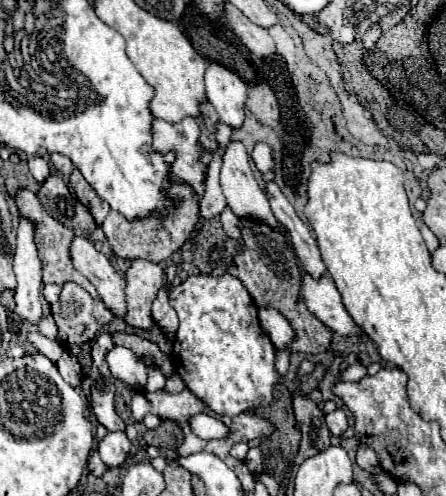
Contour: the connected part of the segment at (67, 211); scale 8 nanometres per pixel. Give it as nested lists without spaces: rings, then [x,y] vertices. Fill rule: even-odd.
[[[50,175],[38,189],[38,199],[44,205],[44,209],[62,225],[68,229],[80,231],[78,235],[92,235],[96,229],[94,217],[90,211],[76,199],[72,197],[68,185],[58,177]]]

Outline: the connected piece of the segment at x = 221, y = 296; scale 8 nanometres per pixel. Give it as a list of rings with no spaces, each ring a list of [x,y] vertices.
[[[192,275],[170,291],[170,305],[174,307],[180,319],[180,327],[174,339],[174,353],[172,353],[174,369],[198,399],[202,399],[214,413],[230,415],[230,417],[272,403],[274,399],[272,391],[280,379],[280,373],[274,367],[276,349],[270,337],[262,331],[258,321],[258,309],[254,307],[248,289],[242,285],[238,277],[234,275],[194,277]]]

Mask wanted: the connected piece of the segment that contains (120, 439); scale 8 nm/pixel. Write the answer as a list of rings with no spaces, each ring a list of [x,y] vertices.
[[[114,431],[114,433],[108,433],[100,443],[98,443],[98,451],[100,451],[100,457],[102,461],[108,465],[108,467],[118,467],[130,453],[130,439],[126,437],[126,433],[122,431]]]

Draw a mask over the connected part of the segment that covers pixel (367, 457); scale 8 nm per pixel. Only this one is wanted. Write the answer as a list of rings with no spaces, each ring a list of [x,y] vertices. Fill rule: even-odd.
[[[364,445],[358,447],[356,463],[358,463],[364,471],[370,471],[370,473],[382,473],[380,463],[376,461],[376,453],[372,453],[372,449],[368,449],[368,447],[364,447]]]

